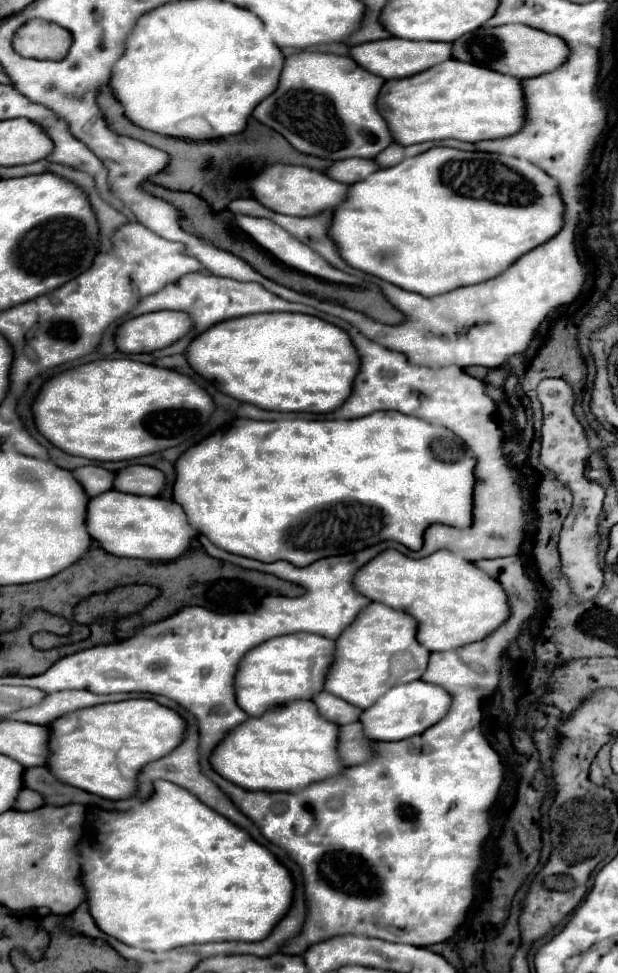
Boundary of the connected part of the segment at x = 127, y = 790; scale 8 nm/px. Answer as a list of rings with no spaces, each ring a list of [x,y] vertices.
[[[136,698],[78,710],[50,724],[52,758],[48,770],[62,782],[108,800],[136,794],[138,772],[146,762],[168,754],[184,738],[184,718],[154,700]]]

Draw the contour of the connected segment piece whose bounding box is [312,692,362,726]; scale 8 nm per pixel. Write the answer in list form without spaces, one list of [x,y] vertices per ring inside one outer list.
[[[330,692],[316,694],[316,698],[312,698],[312,702],[318,706],[318,710],[320,710],[320,714],[324,718],[328,718],[330,722],[334,722],[338,726],[358,722],[360,720],[360,714],[362,714],[360,708],[356,708],[356,706],[340,700],[338,696],[334,696]]]

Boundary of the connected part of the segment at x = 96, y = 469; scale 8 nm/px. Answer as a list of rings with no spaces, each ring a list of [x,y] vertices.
[[[100,466],[76,468],[74,474],[78,482],[84,486],[84,490],[88,492],[88,496],[96,496],[96,494],[104,494],[104,490],[112,490],[112,478],[116,478],[114,472]]]

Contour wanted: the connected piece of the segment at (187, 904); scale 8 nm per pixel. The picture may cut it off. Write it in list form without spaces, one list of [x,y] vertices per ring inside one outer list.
[[[154,782],[154,796],[128,812],[104,812],[104,810],[90,812],[90,826],[94,830],[94,836],[84,838],[84,844],[82,844],[82,872],[84,872],[82,882],[88,888],[90,912],[102,932],[118,938],[128,946],[136,946],[152,952],[164,952],[176,946],[206,944],[206,942],[232,942],[232,940],[260,942],[268,938],[268,934],[274,930],[280,918],[284,918],[284,914],[288,914],[292,908],[294,880],[290,872],[276,860],[276,856],[264,846],[260,846],[258,842],[254,842],[246,830],[242,830],[234,822],[228,822],[228,818],[220,818],[220,814],[204,806],[194,794],[190,794],[180,786],[172,786],[172,782]]]

